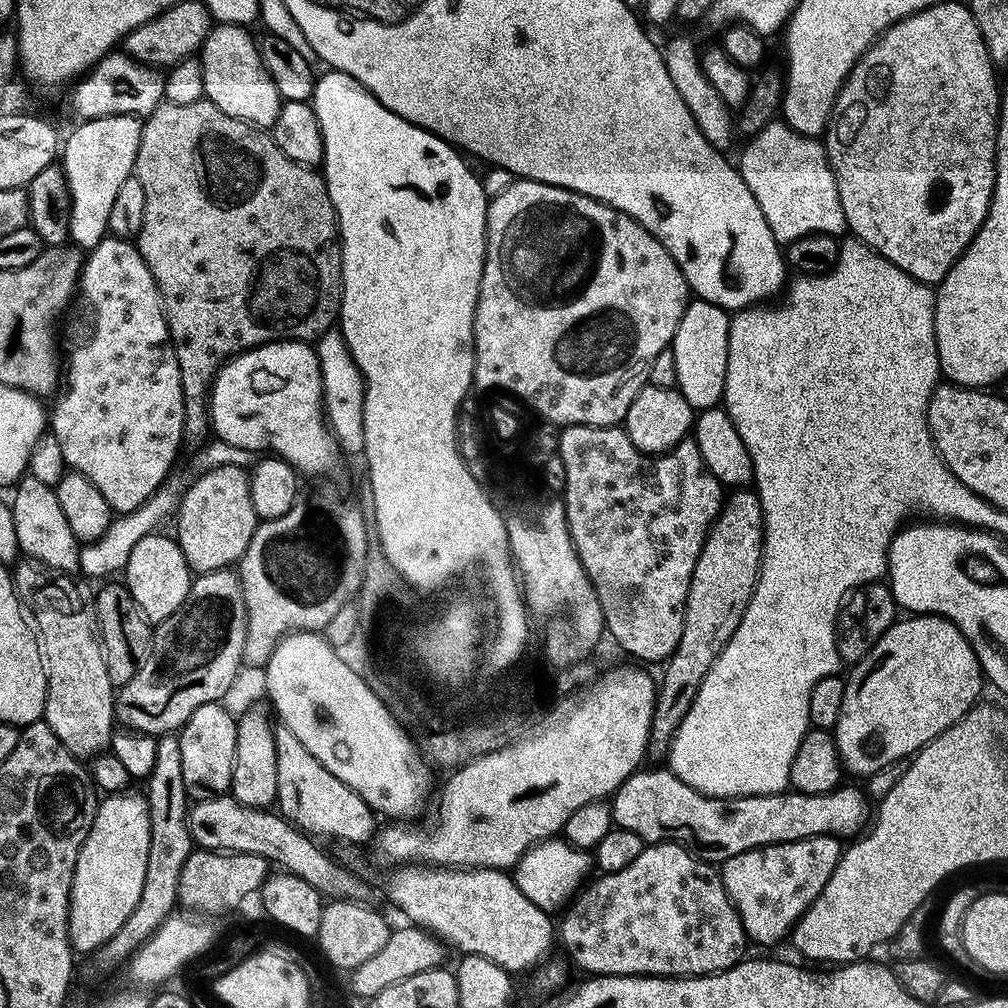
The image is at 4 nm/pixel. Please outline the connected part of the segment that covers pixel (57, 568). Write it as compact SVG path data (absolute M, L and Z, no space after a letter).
M25 474L20 477L14 491L16 493L10 497L10 503L14 514L14 530L18 530L21 553L29 561L53 572L75 573L80 567L81 545L74 538L74 530L70 530L70 522L66 522L66 514L62 514L62 506L58 506L55 487Z

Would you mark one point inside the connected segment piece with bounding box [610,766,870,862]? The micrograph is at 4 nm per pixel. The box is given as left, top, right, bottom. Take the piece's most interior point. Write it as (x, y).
(657, 806)

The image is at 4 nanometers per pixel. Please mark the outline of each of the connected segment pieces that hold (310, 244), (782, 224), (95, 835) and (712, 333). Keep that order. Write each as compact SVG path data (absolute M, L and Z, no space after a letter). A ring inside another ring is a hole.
M202 99L190 102L190 106L163 103L143 121L141 144L134 175L142 182L142 191L146 197L146 210L142 210L142 230L135 237L134 243L139 248L146 266L156 283L156 291L160 294L160 303L164 309L164 317L170 330L172 345L178 358L178 370L182 374L182 394L184 395L184 439L190 445L200 446L209 439L210 389L217 372L234 356L248 351L249 348L259 348L273 340L303 340L315 342L323 332L329 331L337 323L340 315L342 299L342 273L340 271L340 234L336 211L328 193L328 187L323 175L313 170L309 165L299 164L286 154L267 131L261 130L255 124L248 124L239 118L230 118L230 114L222 114L214 102Z
M777 118L771 120L762 130L758 130L758 134L751 137L745 144L748 145L745 146L744 153L741 154L740 160L738 159L740 173L746 182L746 186L750 186L750 194L754 194L754 198L758 198L758 207L762 209L762 215L766 217L766 222L770 226L774 238L781 246L787 246L796 239L813 236L816 233L824 233L830 237L835 237L839 234L838 232L841 231L843 233L845 231L846 225L844 223L844 215L842 214L842 202L838 198L838 182L834 178L832 167L828 161L827 147L825 147L817 137L803 136L798 130L794 130L790 125L784 123L783 119Z
M132 791L108 794L99 801L96 817L90 826L90 834L78 854L68 903L68 937L77 953L91 954L103 946L112 935L118 934L119 927L130 918L131 912L142 898L147 855L150 852L151 822L147 799L141 793L139 796Z
M696 298L682 314L682 322L678 322L678 330L670 347L678 366L678 390L694 410L715 408L723 401L728 365L729 319L725 309Z

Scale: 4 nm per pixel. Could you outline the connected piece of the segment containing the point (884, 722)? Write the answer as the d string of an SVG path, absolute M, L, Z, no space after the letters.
M912 614L909 615L907 618L909 620L903 620L903 618L900 618L897 619L895 623L891 624L891 626L889 626L886 632L883 633L880 638L878 638L875 646L872 649L870 649L869 652L866 653L866 655L862 657L860 661L853 663L851 665L850 670L852 670L852 673L849 674L848 681L846 681L844 684L844 693L842 693L840 696L840 713L838 713L836 716L836 728L834 727L836 754L845 773L853 772L853 774L856 776L872 776L875 774L875 772L880 772L883 770L883 768L890 767L891 764L895 762L895 760L901 760L901 762L907 761L909 758L915 756L916 753L919 752L921 748L926 747L931 740L933 740L934 738L938 738L938 734L942 734L950 726L954 726L955 724L957 724L957 722L960 721L960 719L964 717L964 715L966 715L966 713L972 709L972 707L977 703L977 701L981 699L980 680L982 684L982 673L980 670L980 663L978 662L978 658L974 654L974 650L970 646L970 642L958 630L958 626L954 626L952 623L950 623L945 616L934 616L931 614Z

